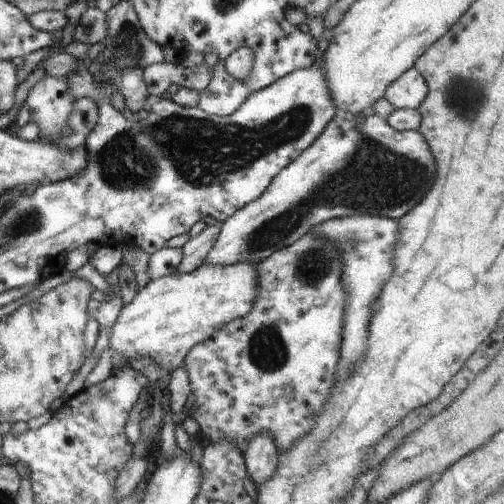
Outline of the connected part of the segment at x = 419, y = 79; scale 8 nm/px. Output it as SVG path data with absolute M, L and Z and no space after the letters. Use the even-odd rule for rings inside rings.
M412 67L386 88L384 97L395 109L416 110L419 104L424 102L426 94L428 94L426 80Z

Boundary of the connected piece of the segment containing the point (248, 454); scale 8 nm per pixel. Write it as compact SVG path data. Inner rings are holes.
M270 433L256 434L248 442L242 454L247 475L252 478L256 486L263 484L275 473L279 451Z

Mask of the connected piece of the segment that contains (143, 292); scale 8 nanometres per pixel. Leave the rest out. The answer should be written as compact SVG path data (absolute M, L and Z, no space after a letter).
M202 264L192 273L175 273L151 279L144 288L139 288L133 300L123 306L112 330L110 330L110 352L121 354L128 362L135 357L152 358L162 369L164 376L183 366L186 354L200 342L211 338L221 327L232 320L247 316L257 296L257 265L234 264L228 267L212 267Z

